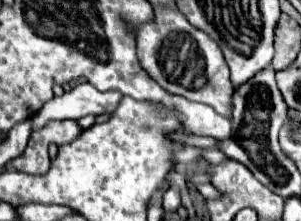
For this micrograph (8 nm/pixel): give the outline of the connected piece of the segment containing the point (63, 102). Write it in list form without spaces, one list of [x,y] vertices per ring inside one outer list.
[[[80,83],[72,91],[66,91],[62,97],[54,97],[40,111],[36,111],[30,119],[32,133],[40,131],[52,121],[62,119],[82,119],[86,115],[100,115],[100,113],[112,113],[120,101],[118,91],[98,91],[90,83]]]

